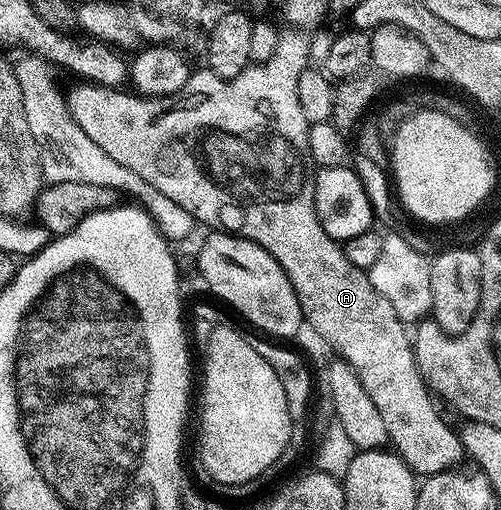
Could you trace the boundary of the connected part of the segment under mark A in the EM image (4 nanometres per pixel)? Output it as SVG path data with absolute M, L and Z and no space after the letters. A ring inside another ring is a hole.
M281 40L277 47L277 53L269 62L264 64L249 64L248 68L243 69L236 77L226 80L223 77L217 77L211 69L201 67L200 70L193 72L188 78L188 82L176 93L170 94L168 97L146 97L137 95L135 92L129 91L124 93L120 89L108 89L105 85L95 83L76 83L72 90L68 93L68 113L72 116L72 121L81 129L83 136L89 141L93 141L114 161L121 164L122 167L128 167L139 176L146 179L151 186L162 191L163 195L178 203L179 207L188 211L196 223L201 226L212 225L217 221L219 228L225 233L235 233L251 241L257 241L271 257L279 263L282 271L286 273L290 279L290 283L294 287L294 291L298 295L298 303L300 310L304 313L304 320L307 328L312 328L330 348L333 349L337 358L345 361L353 371L358 375L358 379L362 383L362 387L366 387L366 395L370 395L374 407L378 407L378 415L382 415L382 423L386 423L386 431L388 432L388 440L391 448L399 453L400 458L412 468L412 472L417 475L431 475L433 473L443 473L449 470L453 465L452 461L456 461L462 457L462 437L459 432L456 433L440 418L440 413L436 410L437 402L434 400L433 394L427 385L424 384L424 377L421 376L416 366L416 356L412 350L413 338L406 330L405 322L398 319L398 311L394 311L394 307L390 307L390 299L386 299L378 291L374 291L374 287L370 283L367 272L358 267L354 267L354 263L350 263L350 259L346 259L344 254L344 246L341 242L336 241L330 235L326 235L324 228L320 226L320 220L316 214L316 204L314 203L314 187L316 186L317 170L314 168L313 159L311 157L310 143L308 142L308 130L310 123L306 119L306 115L302 115L302 103L298 103L298 79L302 75L302 71L309 64L308 61L308 45L304 41L288 41Z

